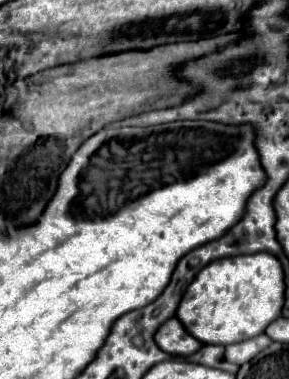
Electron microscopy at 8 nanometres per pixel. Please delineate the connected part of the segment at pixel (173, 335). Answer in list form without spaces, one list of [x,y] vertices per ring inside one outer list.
[[[169,318],[169,322],[163,322],[155,334],[157,346],[173,356],[189,356],[201,348],[201,342],[187,334],[187,330],[181,326],[177,318]]]

